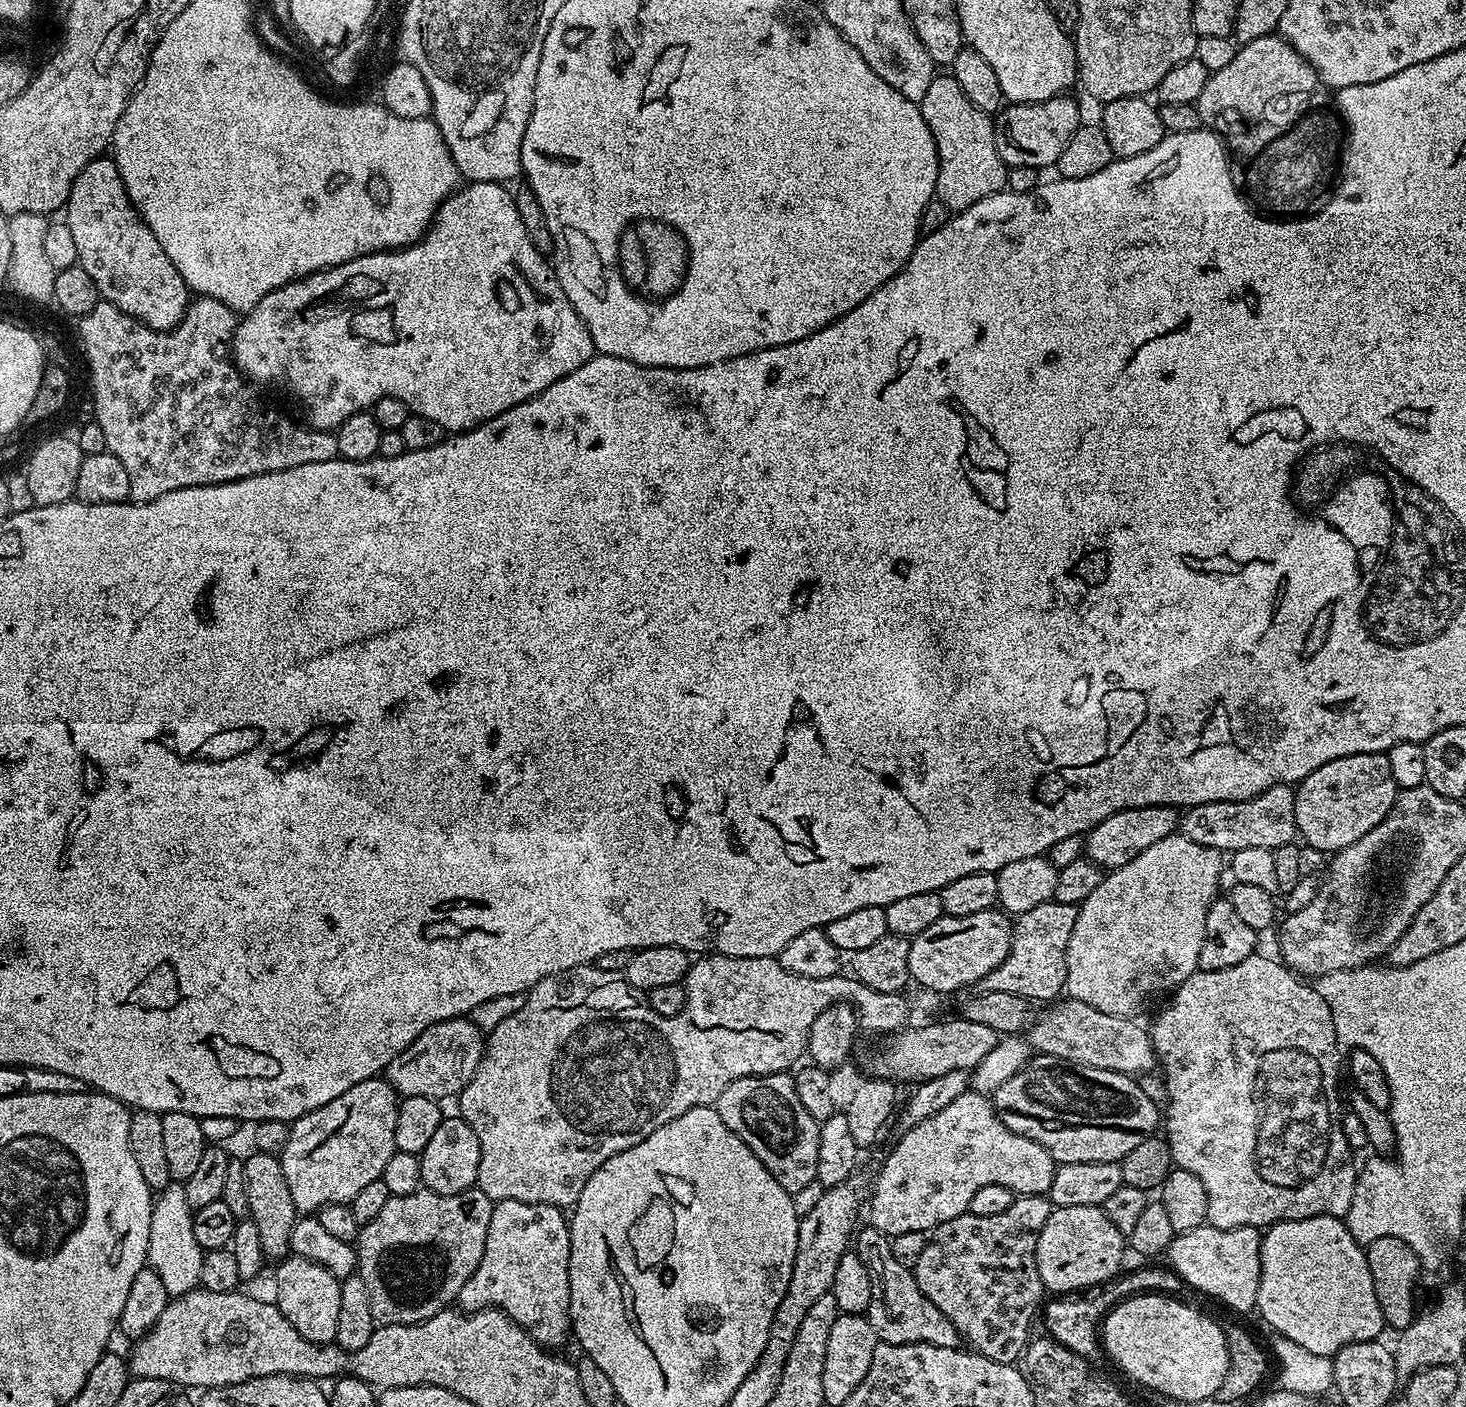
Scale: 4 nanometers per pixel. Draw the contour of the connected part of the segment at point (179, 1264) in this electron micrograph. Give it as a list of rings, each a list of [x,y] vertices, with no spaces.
[[[180,1182],[170,1183],[159,1189],[152,1202],[147,1267],[155,1270],[158,1278],[162,1278],[162,1286],[166,1286],[168,1295],[172,1298],[201,1287],[202,1258],[206,1250],[198,1246],[198,1238],[194,1238],[193,1211],[190,1202],[186,1202],[186,1190]]]

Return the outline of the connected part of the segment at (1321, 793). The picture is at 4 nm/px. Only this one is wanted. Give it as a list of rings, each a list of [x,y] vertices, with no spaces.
[[[1363,752],[1350,754],[1342,758],[1334,758],[1334,762],[1326,762],[1314,770],[1305,780],[1295,785],[1296,797],[1294,798],[1294,818],[1299,839],[1309,848],[1317,848],[1325,854],[1341,852],[1350,842],[1358,842],[1362,834],[1370,834],[1382,818],[1394,806],[1396,801],[1397,786],[1394,774],[1390,774],[1390,762],[1383,752]]]

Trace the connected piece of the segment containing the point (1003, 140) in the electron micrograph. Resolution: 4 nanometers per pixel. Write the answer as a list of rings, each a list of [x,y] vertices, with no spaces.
[[[1061,94],[1046,102],[1038,102],[1037,104],[1009,103],[1000,109],[994,123],[998,154],[1004,159],[1005,165],[1030,166],[1041,170],[1051,169],[1055,165],[1056,159],[1062,154],[1062,150],[1066,150],[1066,142],[1070,142],[1070,138],[1074,138],[1074,134],[1079,130],[1082,123],[1080,108],[1070,97],[1071,95]]]

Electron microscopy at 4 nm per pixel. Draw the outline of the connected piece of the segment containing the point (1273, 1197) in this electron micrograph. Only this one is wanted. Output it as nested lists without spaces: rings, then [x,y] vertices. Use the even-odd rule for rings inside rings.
[[[1253,954],[1250,958],[1242,958],[1238,966],[1230,966],[1226,970],[1197,971],[1186,978],[1171,993],[1168,1005],[1150,1024],[1152,1045],[1156,1051],[1156,1059],[1162,1069],[1162,1075],[1168,1084],[1168,1105],[1166,1107],[1166,1139],[1170,1146],[1172,1163],[1182,1170],[1190,1170],[1190,1174],[1198,1174],[1202,1186],[1206,1186],[1207,1223],[1213,1228],[1234,1230],[1238,1226],[1267,1229],[1283,1220],[1298,1218],[1314,1218],[1315,1216],[1347,1217],[1350,1202],[1354,1202],[1356,1193],[1357,1165],[1352,1165],[1353,1149],[1346,1142],[1346,1134],[1342,1123],[1342,1107],[1340,1108],[1340,1092],[1336,1089],[1336,1075],[1342,1068],[1336,1065],[1336,1059],[1342,1053],[1341,1045],[1334,1030],[1334,1018],[1330,1018],[1330,1006],[1322,994],[1311,983],[1305,982],[1287,964],[1279,959],[1271,960],[1268,956]]]

